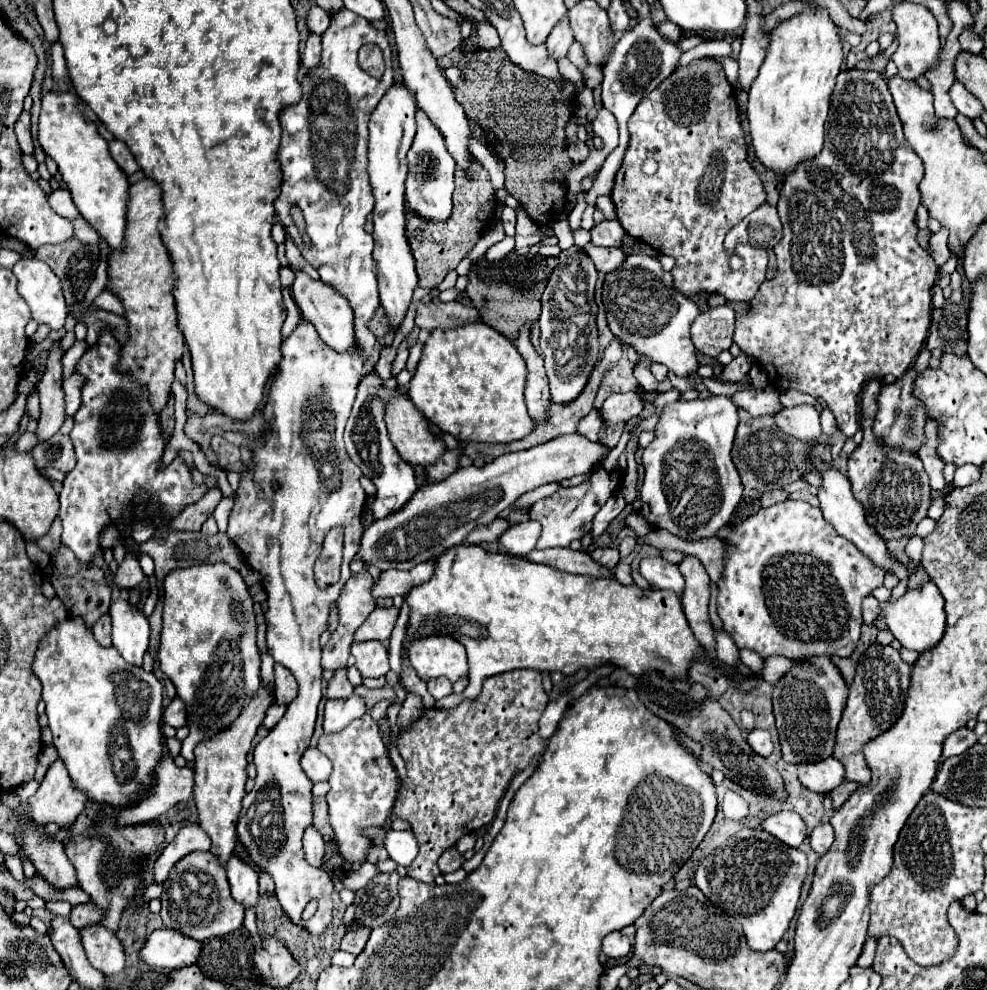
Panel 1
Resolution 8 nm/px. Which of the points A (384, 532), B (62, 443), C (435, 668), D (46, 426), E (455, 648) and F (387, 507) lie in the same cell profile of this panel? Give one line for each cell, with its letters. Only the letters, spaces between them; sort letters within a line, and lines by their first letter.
A
B
C E
D
F

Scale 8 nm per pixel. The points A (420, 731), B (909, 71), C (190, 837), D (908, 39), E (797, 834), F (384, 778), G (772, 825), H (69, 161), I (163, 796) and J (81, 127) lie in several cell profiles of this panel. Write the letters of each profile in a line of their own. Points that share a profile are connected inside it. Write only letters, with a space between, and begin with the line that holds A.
A
B D
C
E G
F
H J
I

